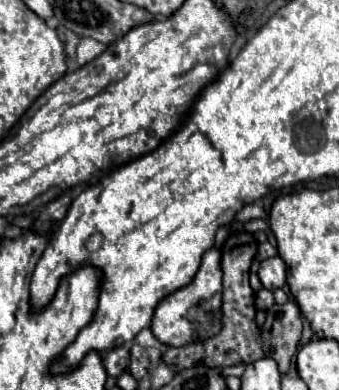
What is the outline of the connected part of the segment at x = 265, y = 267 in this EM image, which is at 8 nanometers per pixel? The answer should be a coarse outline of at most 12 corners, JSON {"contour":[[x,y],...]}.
{"contour":[[279,255],[261,261],[265,289],[285,285],[285,263]]}

